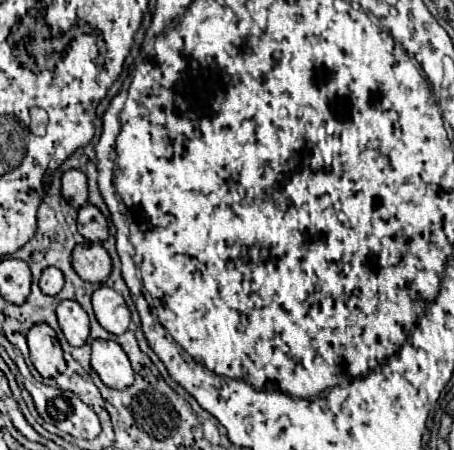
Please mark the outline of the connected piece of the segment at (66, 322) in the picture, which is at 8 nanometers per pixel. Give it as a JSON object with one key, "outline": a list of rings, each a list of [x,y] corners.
{"outline":[[[62,301],[56,309],[58,323],[70,345],[82,347],[90,335],[90,323],[86,311],[76,301]]]}

